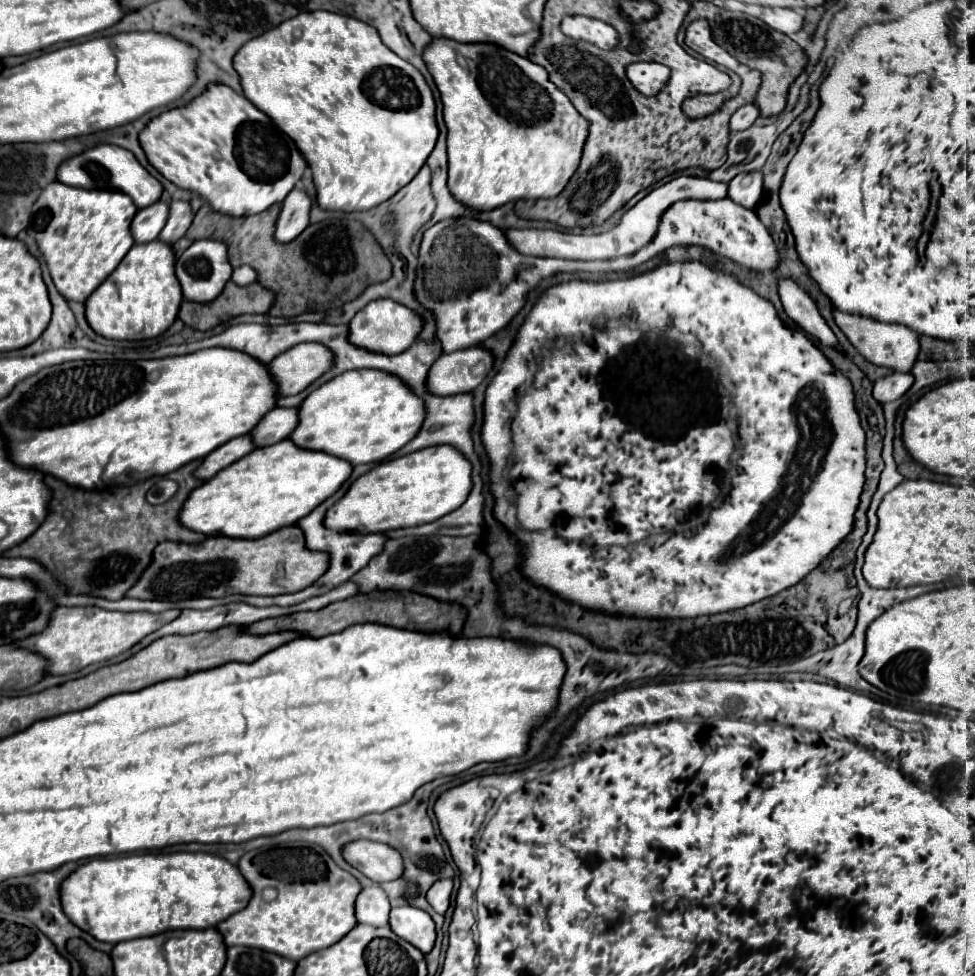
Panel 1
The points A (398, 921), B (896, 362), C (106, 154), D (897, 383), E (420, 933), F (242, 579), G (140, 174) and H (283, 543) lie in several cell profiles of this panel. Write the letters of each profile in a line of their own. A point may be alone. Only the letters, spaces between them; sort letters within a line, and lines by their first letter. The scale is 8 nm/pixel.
A E
B
C G
D
F H

